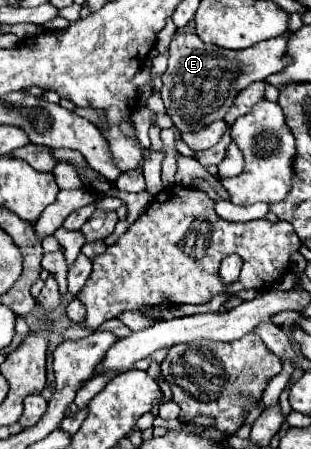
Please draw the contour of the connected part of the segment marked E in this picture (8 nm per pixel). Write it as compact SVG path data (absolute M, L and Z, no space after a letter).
M286 31L280 37L274 39L266 39L260 41L258 45L252 45L248 49L242 51L230 51L230 49L222 49L216 45L206 45L200 41L198 35L192 33L178 33L172 43L170 43L170 57L168 57L168 69L162 75L162 101L166 105L166 113L172 117L174 125L184 133L190 129L202 129L202 125L210 125L212 121L224 119L224 115L228 113L230 105L234 103L234 97L246 89L250 83L254 81L264 81L266 77L282 71L286 65L290 65L290 57L286 57L288 53L288 39L290 39L290 31Z

